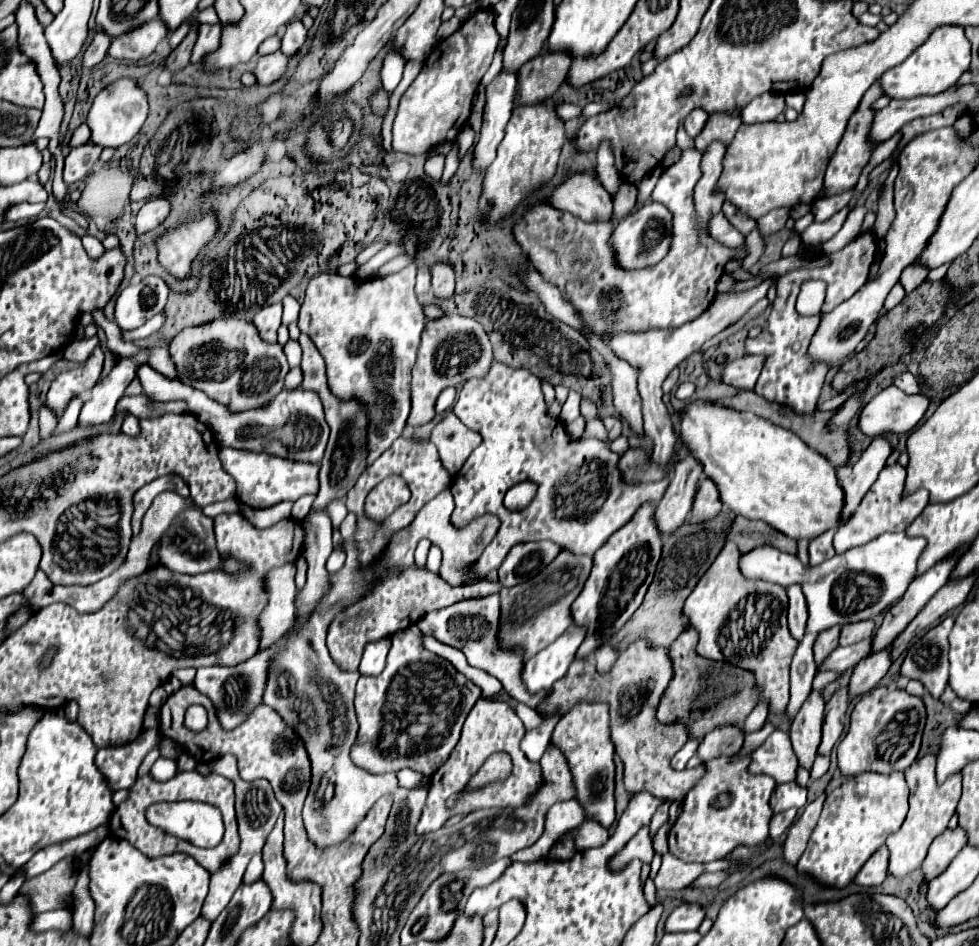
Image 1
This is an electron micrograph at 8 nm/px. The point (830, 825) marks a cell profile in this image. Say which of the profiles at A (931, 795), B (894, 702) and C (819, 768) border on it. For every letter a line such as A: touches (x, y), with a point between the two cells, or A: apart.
A: touches (907, 810)
B: touches (876, 772)
C: apart

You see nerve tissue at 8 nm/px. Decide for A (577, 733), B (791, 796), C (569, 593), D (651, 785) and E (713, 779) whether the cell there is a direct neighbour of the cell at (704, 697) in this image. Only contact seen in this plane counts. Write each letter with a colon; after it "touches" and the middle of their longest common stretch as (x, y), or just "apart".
A: apart
B: apart
C: apart
D: touches (663, 694)
E: apart

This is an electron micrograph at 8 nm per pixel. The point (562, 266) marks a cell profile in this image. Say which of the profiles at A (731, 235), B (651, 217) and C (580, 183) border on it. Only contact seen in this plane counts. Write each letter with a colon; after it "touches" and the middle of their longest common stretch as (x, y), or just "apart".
A: touches (722, 245)
B: touches (661, 258)
C: touches (576, 215)

